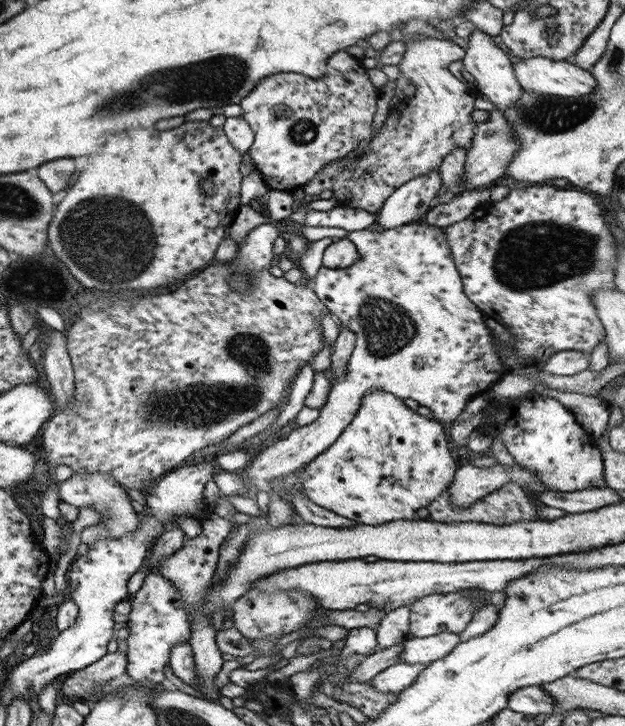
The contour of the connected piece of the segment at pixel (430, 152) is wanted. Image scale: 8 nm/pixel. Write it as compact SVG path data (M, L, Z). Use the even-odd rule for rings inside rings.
M409 34L411 40L403 41L403 52L397 68L399 74L411 82L415 87L413 97L406 97L398 103L393 111L387 116L379 131L367 144L367 147L359 154L351 158L343 157L329 161L323 165L318 173L313 175L309 182L301 187L305 194L319 194L323 190L331 190L332 198L337 200L336 206L343 208L361 208L367 212L375 213L383 205L383 201L404 182L423 176L431 170L438 170L443 157L447 156L455 148L463 148L465 153L471 148L471 140L475 133L475 124L471 119L475 92L467 84L463 84L448 70L448 64L464 57L464 48L451 40L441 40L423 36L422 34Z

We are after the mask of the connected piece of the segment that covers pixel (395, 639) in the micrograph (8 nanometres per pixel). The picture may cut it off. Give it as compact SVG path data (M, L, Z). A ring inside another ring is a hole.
M399 606L387 612L376 628L377 649L389 648L393 644L401 644L409 637L409 606Z

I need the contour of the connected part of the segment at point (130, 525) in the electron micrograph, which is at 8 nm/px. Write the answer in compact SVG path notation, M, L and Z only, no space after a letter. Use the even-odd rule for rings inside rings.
M73 473L71 478L58 484L58 497L61 502L71 504L75 508L93 507L100 514L95 525L85 527L79 534L80 542L91 545L99 541L99 537L121 537L137 527L136 509L131 506L129 496L117 486L117 482L106 473Z

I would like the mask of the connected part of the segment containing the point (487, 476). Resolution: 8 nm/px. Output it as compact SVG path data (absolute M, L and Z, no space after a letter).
M515 463L511 466L496 464L491 467L459 464L446 492L455 508L465 510L473 505L475 500L504 488L509 481L521 487L524 484L533 484L537 480L530 471Z

